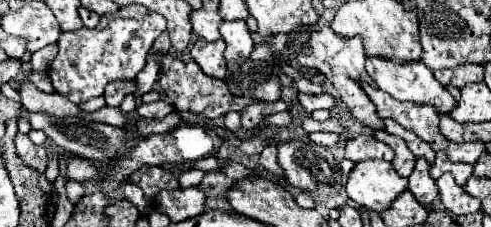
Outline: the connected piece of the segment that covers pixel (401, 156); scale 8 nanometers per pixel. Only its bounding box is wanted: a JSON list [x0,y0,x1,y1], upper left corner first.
[377,131,415,179]

